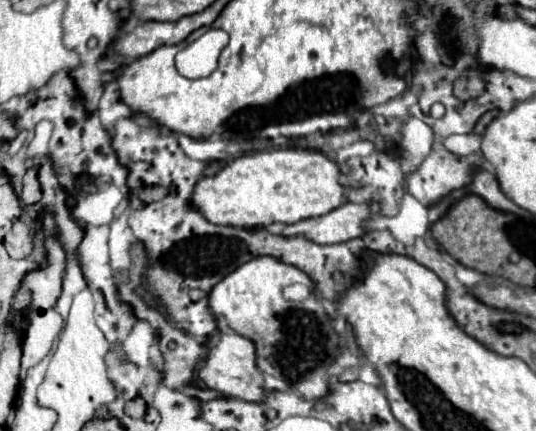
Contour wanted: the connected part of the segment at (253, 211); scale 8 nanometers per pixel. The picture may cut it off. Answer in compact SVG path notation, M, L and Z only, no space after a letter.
M273 149L257 151L247 157L239 157L227 163L217 175L203 177L193 193L193 205L205 215L207 221L217 225L235 225L235 227L265 227L271 223L297 223L301 219L321 217L337 209L347 201L345 187L339 181L341 167L335 159L329 159L321 151L307 149Z

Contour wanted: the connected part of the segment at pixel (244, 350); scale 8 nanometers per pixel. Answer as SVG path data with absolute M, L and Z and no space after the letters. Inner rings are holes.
M221 333L219 335L219 345L209 349L203 365L197 371L199 379L207 383L207 387L225 393L227 397L237 397L243 401L253 401L253 403L263 403L265 391L263 391L263 375L259 367L255 365L255 345L247 341L247 337L239 337L235 333Z

